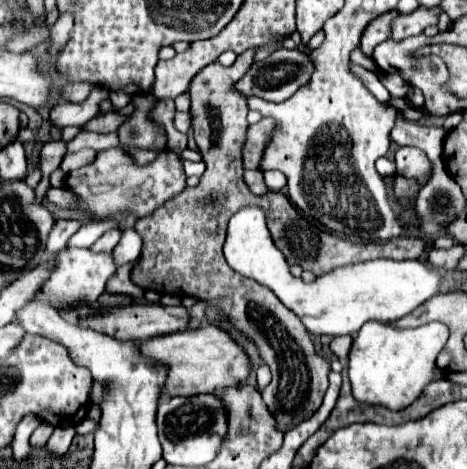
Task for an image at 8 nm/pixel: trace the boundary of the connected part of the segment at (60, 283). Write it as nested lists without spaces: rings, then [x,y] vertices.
[[[69,248],[67,252],[59,252],[59,264],[51,272],[51,278],[45,282],[43,292],[49,300],[49,304],[57,310],[73,308],[81,302],[93,304],[105,290],[105,284],[109,278],[115,276],[119,264],[115,262],[111,252],[93,252],[89,248]]]

